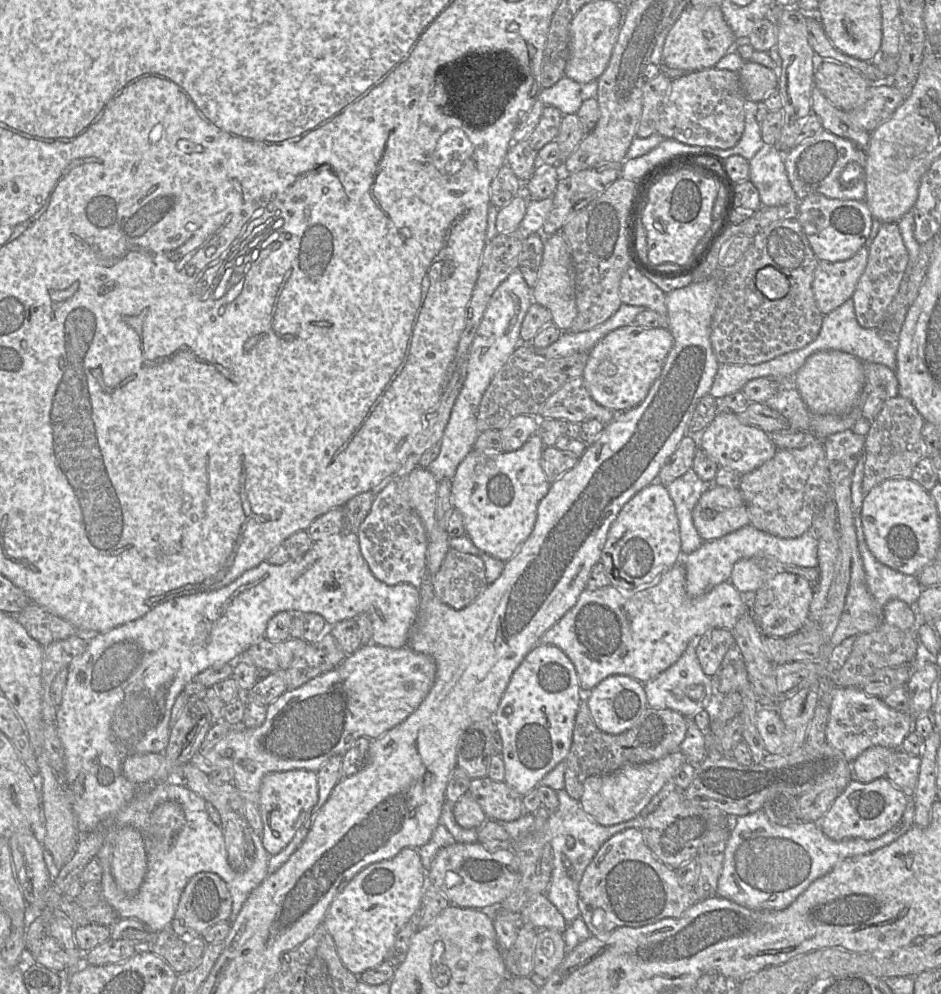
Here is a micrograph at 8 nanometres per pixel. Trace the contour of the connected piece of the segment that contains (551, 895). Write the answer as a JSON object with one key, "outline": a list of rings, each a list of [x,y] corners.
{"outline":[[[555,790],[559,805],[546,821],[550,843],[553,851],[553,870],[551,881],[546,892],[549,901],[563,915],[567,926],[580,916],[578,906],[579,884],[587,866],[603,845],[614,834],[628,828],[635,828],[641,831],[644,818],[641,814],[636,817],[611,826],[602,826],[592,820],[582,809],[579,800],[575,800],[563,790]]]}

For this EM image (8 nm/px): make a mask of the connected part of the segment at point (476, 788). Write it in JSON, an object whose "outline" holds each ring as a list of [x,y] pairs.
{"outline":[[[488,776],[471,779],[467,793],[481,806],[487,819],[513,821],[528,813],[523,806],[524,795]]]}

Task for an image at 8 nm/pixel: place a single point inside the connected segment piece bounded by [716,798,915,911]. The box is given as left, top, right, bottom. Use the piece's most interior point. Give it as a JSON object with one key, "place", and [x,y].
{"place":[766,866]}

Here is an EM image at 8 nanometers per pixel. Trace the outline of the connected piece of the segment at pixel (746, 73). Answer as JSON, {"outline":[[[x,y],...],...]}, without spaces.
{"outline":[[[747,61],[739,70],[738,76],[747,99],[755,103],[763,102],[772,91],[778,89],[778,76],[776,72],[759,63]]]}

